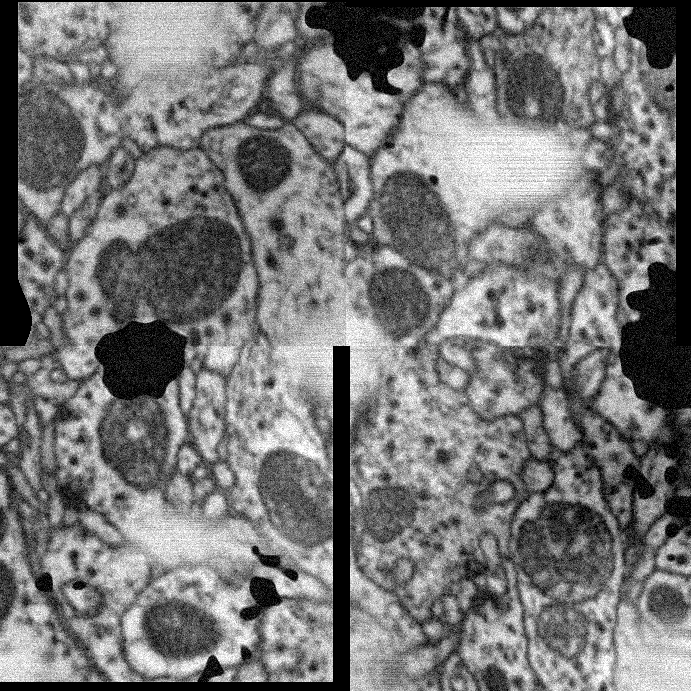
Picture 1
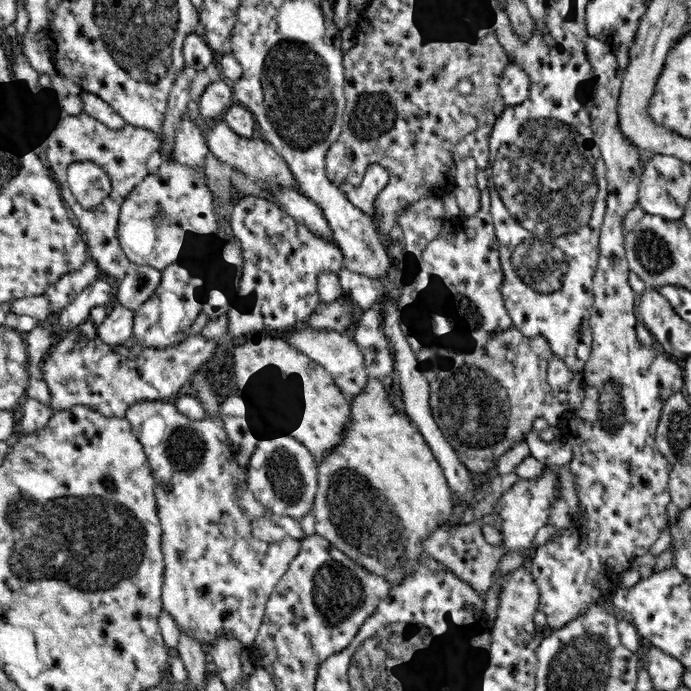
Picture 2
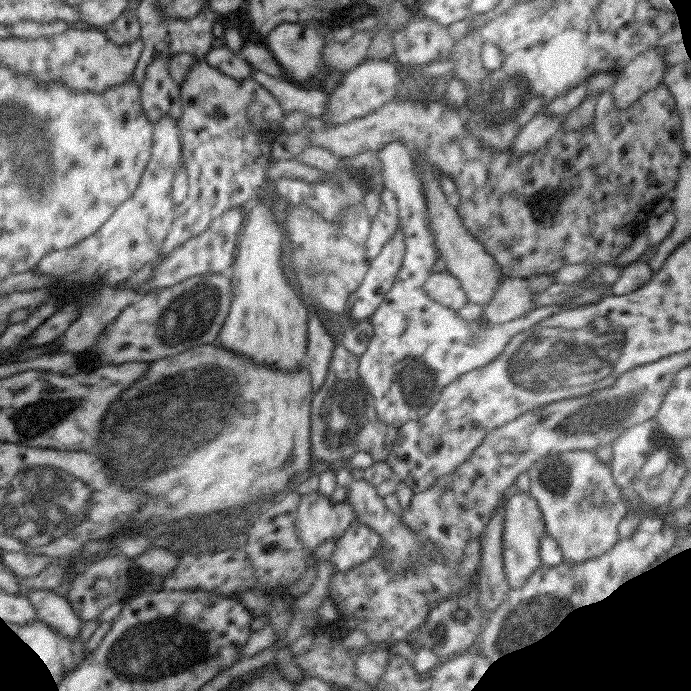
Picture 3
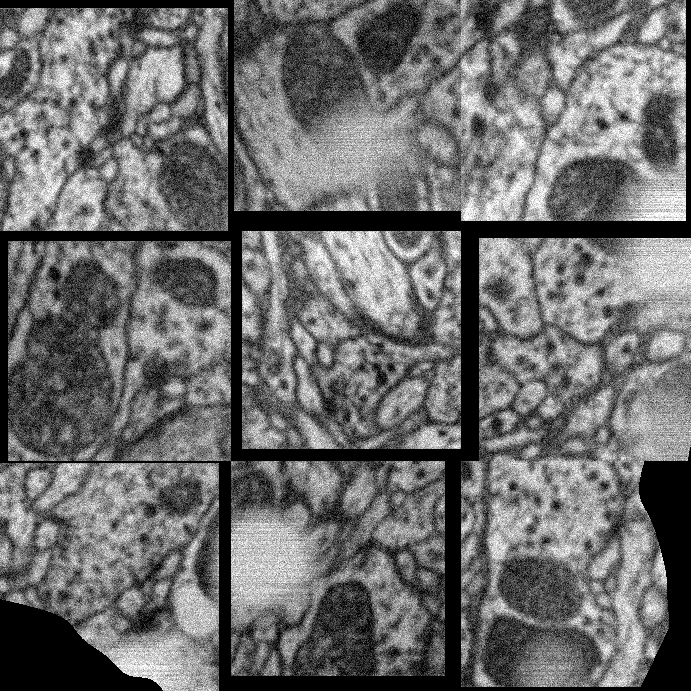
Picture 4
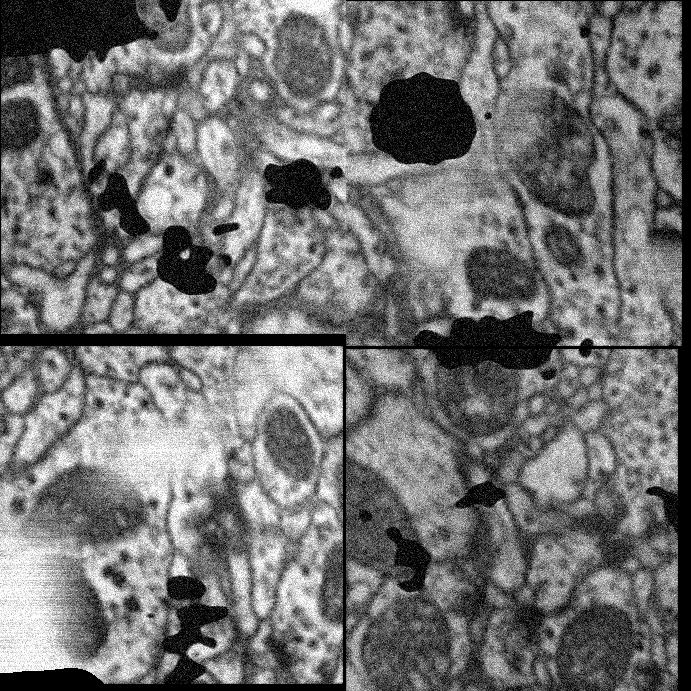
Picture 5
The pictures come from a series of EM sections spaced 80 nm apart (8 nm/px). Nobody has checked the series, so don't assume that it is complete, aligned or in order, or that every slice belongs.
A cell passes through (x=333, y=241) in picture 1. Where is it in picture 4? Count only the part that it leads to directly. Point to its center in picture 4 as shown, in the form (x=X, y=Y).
(x=492, y=140)

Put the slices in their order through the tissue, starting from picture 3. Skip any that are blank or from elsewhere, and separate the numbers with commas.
3, 5, 4, 2, 1

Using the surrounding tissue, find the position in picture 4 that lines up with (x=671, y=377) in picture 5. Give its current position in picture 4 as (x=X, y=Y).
(x=27, y=128)

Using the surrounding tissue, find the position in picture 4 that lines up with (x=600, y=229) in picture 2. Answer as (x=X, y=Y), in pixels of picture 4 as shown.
(x=21, y=308)

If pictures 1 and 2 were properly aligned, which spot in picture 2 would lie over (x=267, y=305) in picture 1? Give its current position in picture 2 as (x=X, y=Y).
(x=172, y=595)

